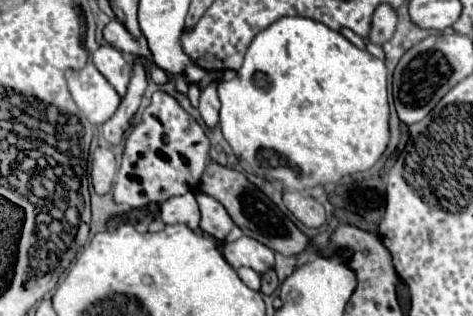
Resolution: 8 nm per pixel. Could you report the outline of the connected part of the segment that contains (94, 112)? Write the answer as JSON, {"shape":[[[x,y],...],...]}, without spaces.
{"shape":[[[88,63],[80,71],[68,69],[66,79],[74,103],[92,125],[102,125],[116,113],[120,97],[94,63]]]}

